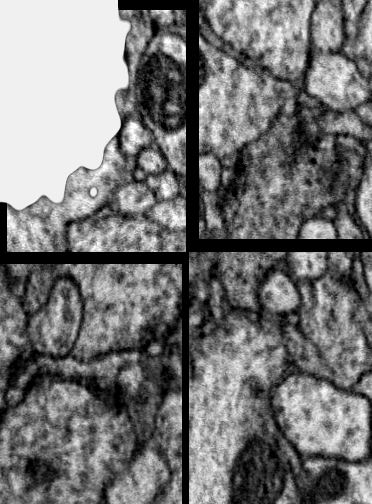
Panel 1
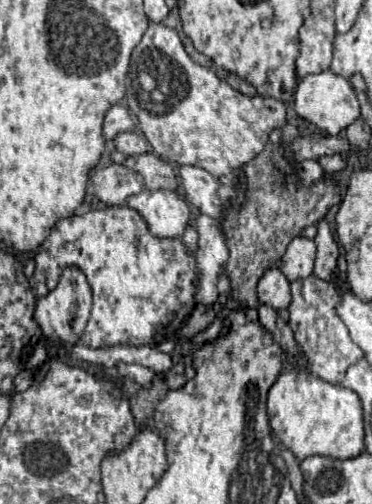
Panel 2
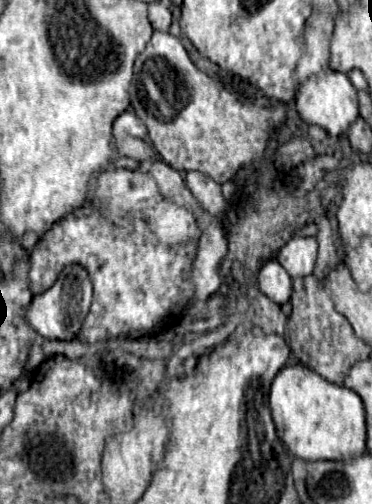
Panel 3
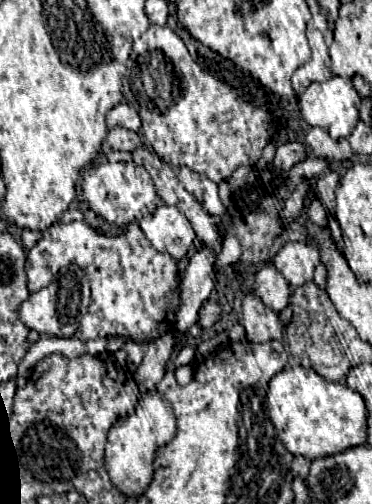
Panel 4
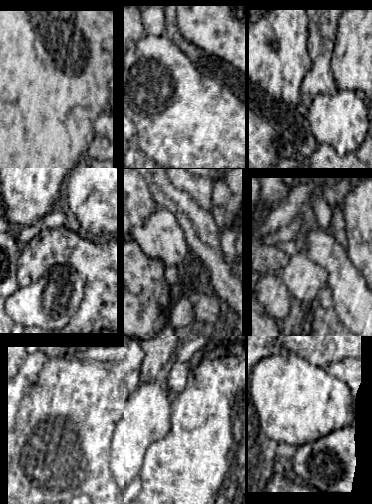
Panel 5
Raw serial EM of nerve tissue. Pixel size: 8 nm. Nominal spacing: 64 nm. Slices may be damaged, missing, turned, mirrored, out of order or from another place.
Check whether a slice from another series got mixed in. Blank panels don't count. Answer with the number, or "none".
none

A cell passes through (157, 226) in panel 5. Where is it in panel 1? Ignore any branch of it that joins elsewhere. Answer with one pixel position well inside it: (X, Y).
(178, 214)

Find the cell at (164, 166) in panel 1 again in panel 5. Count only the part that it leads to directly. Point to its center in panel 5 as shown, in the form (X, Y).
(101, 148)

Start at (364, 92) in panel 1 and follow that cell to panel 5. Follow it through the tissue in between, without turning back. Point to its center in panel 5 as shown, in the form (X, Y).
(342, 122)

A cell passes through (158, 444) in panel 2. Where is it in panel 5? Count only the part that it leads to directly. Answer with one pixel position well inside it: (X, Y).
(130, 427)

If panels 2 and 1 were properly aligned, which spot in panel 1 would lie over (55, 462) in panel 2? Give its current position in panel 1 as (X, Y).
(51, 475)

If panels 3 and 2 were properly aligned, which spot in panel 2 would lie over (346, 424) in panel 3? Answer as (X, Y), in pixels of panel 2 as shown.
(343, 420)

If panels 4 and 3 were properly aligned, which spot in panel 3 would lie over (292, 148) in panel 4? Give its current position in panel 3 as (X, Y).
(292, 149)

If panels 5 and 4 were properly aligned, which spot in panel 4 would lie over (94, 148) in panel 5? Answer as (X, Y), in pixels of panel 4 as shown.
(109, 137)

